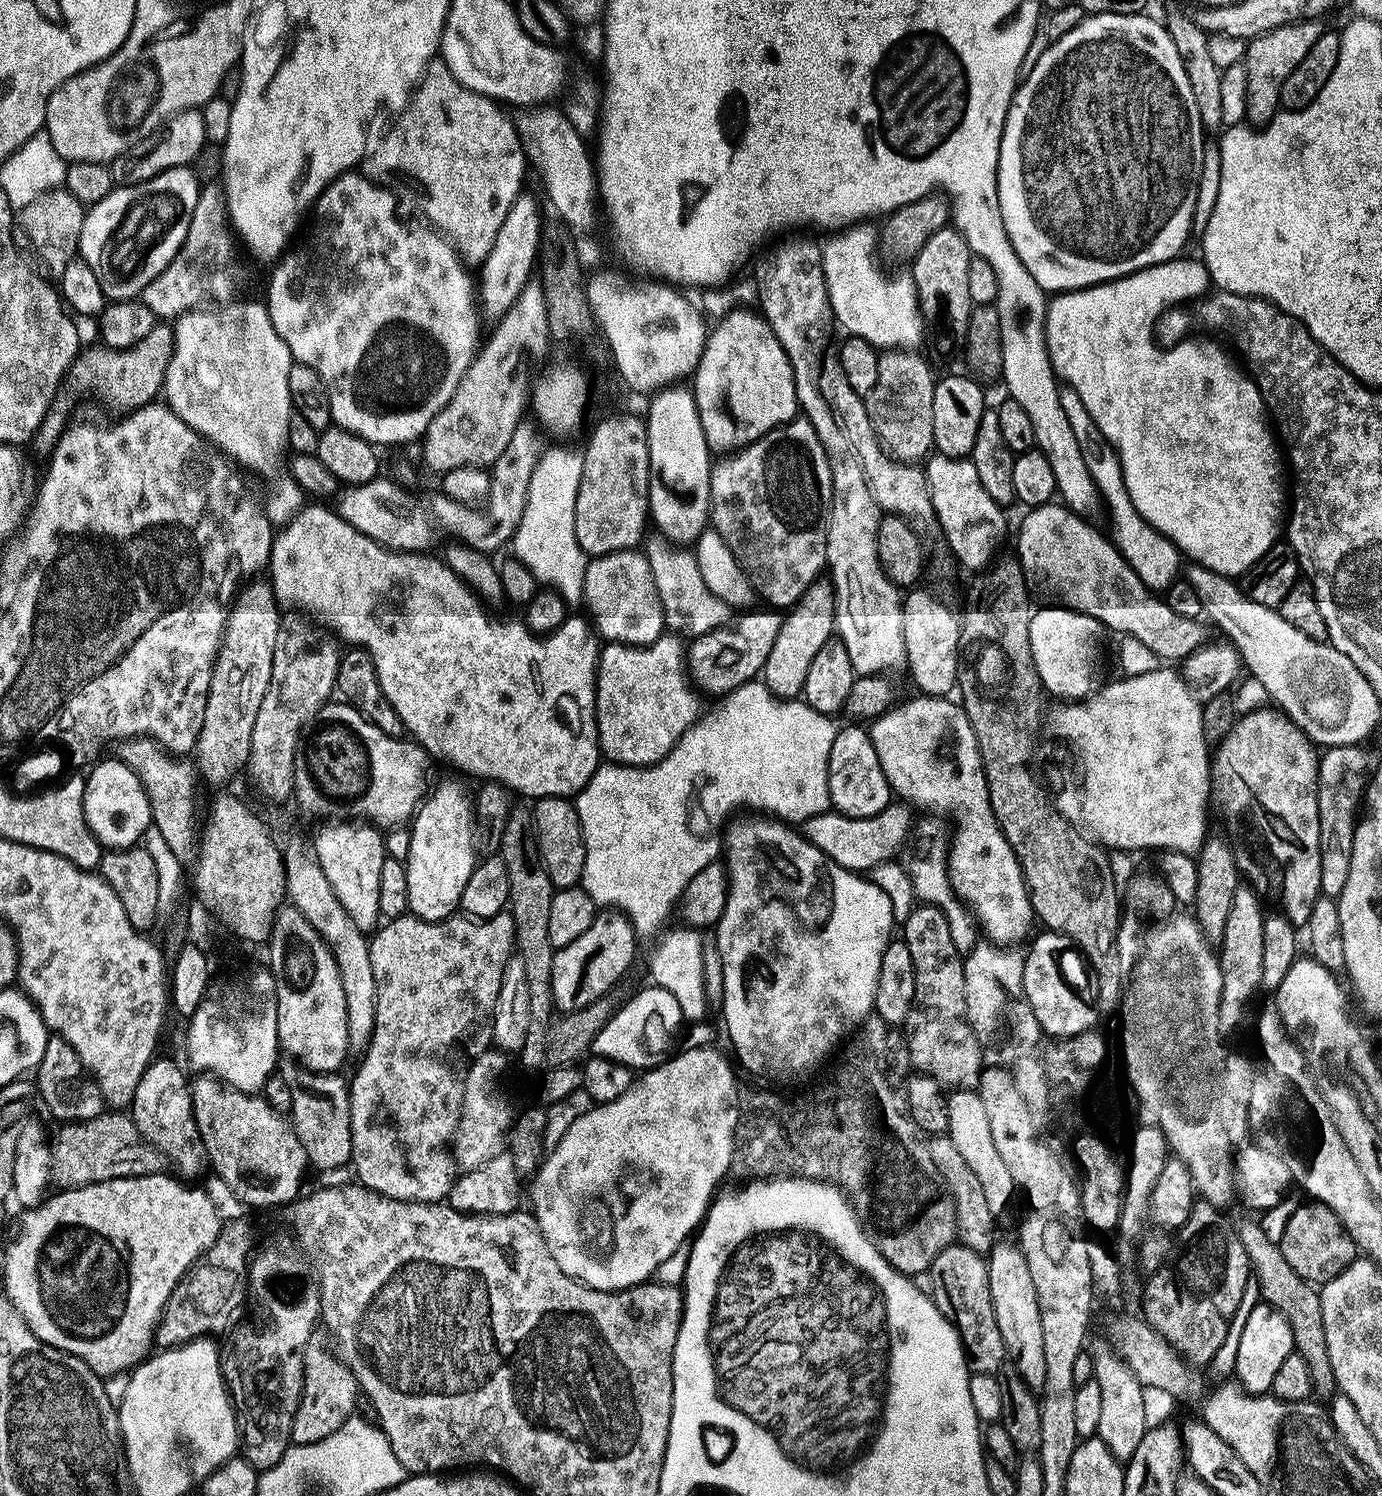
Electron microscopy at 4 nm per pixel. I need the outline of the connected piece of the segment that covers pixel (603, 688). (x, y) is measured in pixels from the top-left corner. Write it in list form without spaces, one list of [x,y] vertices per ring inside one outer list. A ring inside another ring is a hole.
[[[662,635],[647,648],[611,642],[601,647],[596,667],[596,725],[601,753],[610,758],[611,763],[629,764],[632,768],[658,763],[680,741],[684,731],[701,719],[700,700],[701,693],[688,678],[686,644],[679,635]]]

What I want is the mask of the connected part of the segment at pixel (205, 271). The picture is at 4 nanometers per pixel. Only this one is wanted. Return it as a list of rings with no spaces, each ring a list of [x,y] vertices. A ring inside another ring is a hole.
[[[216,182],[205,183],[200,190],[198,206],[194,206],[194,218],[190,218],[190,230],[186,230],[186,238],[178,254],[174,254],[170,266],[166,266],[166,270],[162,270],[162,274],[158,274],[154,282],[150,282],[141,290],[139,303],[148,306],[161,321],[172,322],[185,312],[194,312],[205,306],[219,306],[235,301],[243,293],[240,291],[248,280],[248,272],[244,269],[239,254],[236,253],[236,244],[238,248],[238,240],[228,216],[228,204],[224,200],[223,187]]]

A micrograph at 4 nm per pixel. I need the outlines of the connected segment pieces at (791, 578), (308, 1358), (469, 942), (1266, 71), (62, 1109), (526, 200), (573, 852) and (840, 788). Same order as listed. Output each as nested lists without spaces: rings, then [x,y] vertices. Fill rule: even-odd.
[[[797,418],[788,424],[778,426],[770,430],[762,438],[758,438],[753,444],[747,444],[723,458],[717,459],[712,466],[710,474],[710,527],[722,538],[722,542],[736,559],[740,569],[748,575],[752,581],[752,590],[757,597],[765,600],[765,605],[776,610],[787,610],[802,598],[802,594],[825,571],[828,559],[826,558],[826,526],[831,506],[831,474],[830,462],[827,461],[826,450],[815,433],[814,426],[805,418]]]
[[[319,1342],[309,1344],[304,1352],[303,1394],[291,1428],[292,1444],[312,1445],[329,1437],[342,1422],[353,1415],[356,1396],[358,1397],[358,1385],[354,1374],[335,1351],[328,1349],[327,1352]]]
[[[502,910],[489,920],[477,920],[463,914],[453,914],[447,920],[417,920],[411,914],[405,914],[381,923],[378,930],[371,933],[368,941],[370,950],[370,970],[374,972],[374,986],[376,987],[376,1005],[374,1006],[374,1030],[363,1053],[364,1062],[356,1072],[356,1077],[351,1077],[352,1102],[359,1119],[362,1121],[362,1155],[360,1160],[359,1183],[374,1192],[383,1192],[395,1200],[422,1200],[428,1203],[440,1202],[452,1191],[456,1183],[458,1165],[454,1155],[454,1141],[461,1129],[464,1114],[464,1094],[468,1083],[468,1068],[462,1066],[456,1059],[460,1052],[467,1058],[475,1058],[482,1052],[489,1051],[492,1039],[492,1016],[496,1012],[496,1003],[500,987],[504,981],[504,974],[510,967],[514,956],[516,943],[516,927],[511,911]]]
[[[1289,22],[1281,28],[1263,32],[1247,41],[1242,61],[1246,70],[1246,110],[1247,123],[1252,126],[1269,124],[1280,108],[1280,87],[1290,74],[1294,74],[1294,66],[1306,58],[1310,46],[1318,42],[1322,31],[1321,25],[1309,22]]]
[[[58,1034],[49,1035],[46,1042],[46,1054],[42,1058],[39,1068],[34,1072],[35,1081],[45,1109],[48,1108],[60,1120],[67,1122],[83,1122],[103,1116],[106,1111],[106,1101],[95,1077],[89,1075],[84,1068],[82,1058]]]
[[[521,194],[514,206],[510,206],[510,214],[506,214],[506,222],[502,222],[502,230],[498,230],[498,238],[490,254],[485,258],[478,276],[478,307],[485,317],[492,322],[499,322],[514,306],[518,294],[533,279],[532,267],[536,264],[536,255],[542,249],[542,204],[528,194]]]
[[[547,796],[536,800],[533,805],[530,808],[530,828],[534,833],[539,867],[550,878],[553,889],[577,887],[584,878],[586,846],[575,803],[562,796]]]
[[[864,726],[841,727],[834,738],[834,746],[830,746],[830,758],[828,759],[828,802],[835,811],[843,816],[858,818],[870,818],[878,814],[882,809],[893,803],[894,793],[888,785],[886,774],[882,774],[882,762],[878,762],[878,754],[874,750],[874,742],[868,736],[868,729]]]

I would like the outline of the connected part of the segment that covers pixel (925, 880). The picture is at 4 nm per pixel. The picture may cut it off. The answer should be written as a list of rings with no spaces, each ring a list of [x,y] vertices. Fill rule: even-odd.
[[[932,816],[917,823],[914,836],[917,836],[914,844],[917,848],[912,856],[905,862],[904,867],[911,878],[914,895],[923,903],[934,904],[943,910],[947,916],[947,922],[950,923],[951,937],[954,939],[954,946],[962,954],[971,952],[977,945],[978,937],[977,927],[974,925],[971,913],[967,911],[965,905],[959,900],[949,882],[948,874],[948,848],[951,844],[951,827],[945,820]]]

